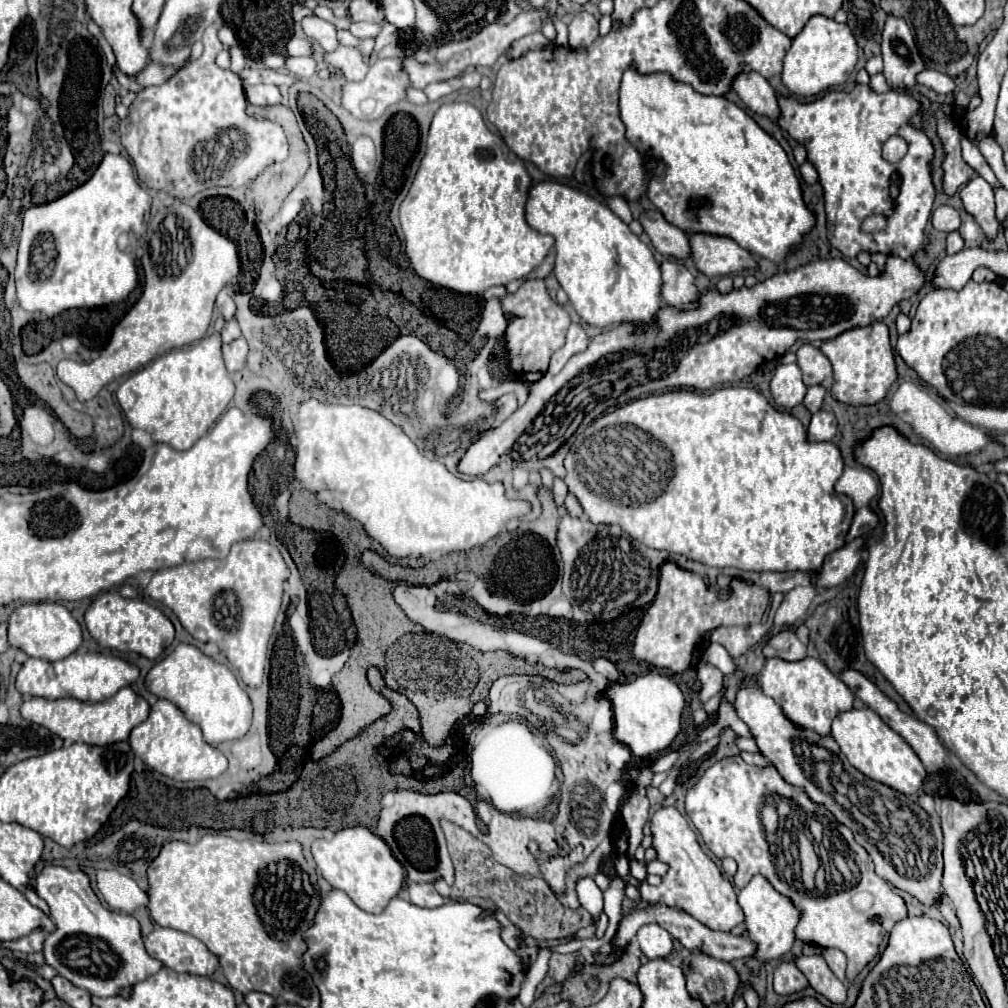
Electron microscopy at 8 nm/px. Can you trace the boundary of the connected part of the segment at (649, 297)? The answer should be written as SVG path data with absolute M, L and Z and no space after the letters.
M535 181L527 193L525 219L535 231L553 235L553 273L585 323L609 327L623 321L653 321L661 307L659 263L605 203L559 181Z

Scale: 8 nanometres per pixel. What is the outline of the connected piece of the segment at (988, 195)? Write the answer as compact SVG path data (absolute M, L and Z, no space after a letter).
M975 175L971 181L967 181L961 187L959 197L963 201L965 211L973 215L973 219L983 227L985 235L993 239L999 231L999 223L995 219L993 187L981 175Z

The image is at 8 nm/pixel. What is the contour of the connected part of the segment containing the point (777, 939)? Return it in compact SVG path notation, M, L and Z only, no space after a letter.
M755 875L751 879L751 883L741 889L739 893L739 905L745 911L745 925L747 925L747 933L751 937L751 941L755 941L757 953L753 959L747 961L747 965L757 971L761 963L769 961L769 959L781 959L783 955L787 955L791 951L791 945L795 941L795 927L799 923L801 911L793 905L793 901L785 895L781 895L763 875Z

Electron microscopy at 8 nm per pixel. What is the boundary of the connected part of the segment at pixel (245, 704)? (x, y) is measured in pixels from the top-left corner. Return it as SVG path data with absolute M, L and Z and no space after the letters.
M179 643L173 653L153 665L153 669L145 677L145 687L157 697L175 703L189 721L201 727L203 737L209 745L241 739L249 731L253 715L249 695L239 685L237 677L229 667L213 661L195 645Z

